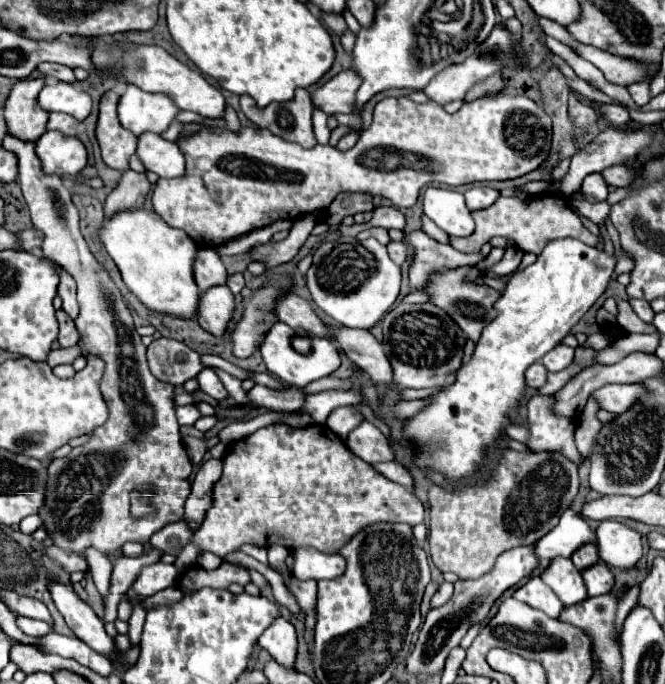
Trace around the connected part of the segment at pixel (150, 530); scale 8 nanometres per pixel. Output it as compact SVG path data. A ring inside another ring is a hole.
M5 133L1 147L17 157L19 185L33 227L43 233L43 257L57 263L75 279L81 307L75 325L81 337L81 349L85 355L95 355L105 361L99 391L109 407L109 421L93 429L85 445L71 449L65 459L53 459L49 463L47 497L39 515L51 541L65 551L83 553L87 547L95 547L109 553L127 541L147 543L149 537L167 523L183 519L183 503L191 493L189 475L193 467L189 465L175 419L175 387L151 375L145 357L147 349L135 331L133 317L123 303L121 291L89 251L79 231L77 207L63 179L43 173L33 141L21 141ZM145 487L153 491L149 503L155 511L135 519L131 515L131 493Z

